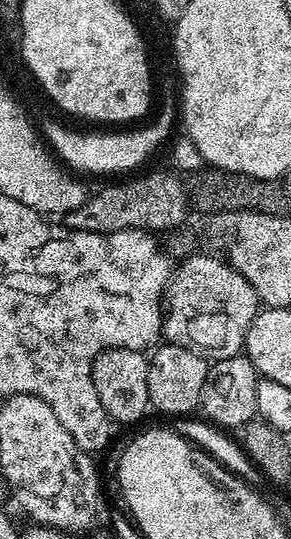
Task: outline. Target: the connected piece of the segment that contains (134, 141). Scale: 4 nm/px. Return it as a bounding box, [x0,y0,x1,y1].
[36,81,178,174]

